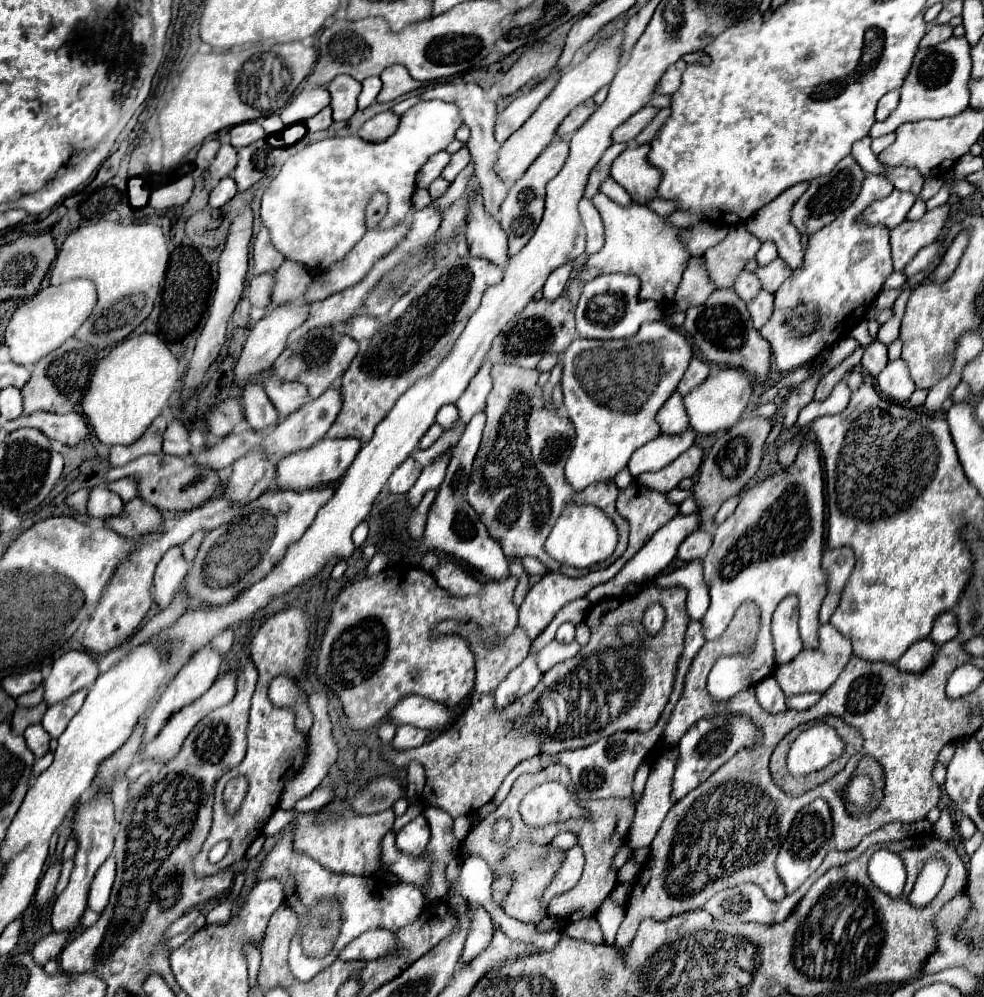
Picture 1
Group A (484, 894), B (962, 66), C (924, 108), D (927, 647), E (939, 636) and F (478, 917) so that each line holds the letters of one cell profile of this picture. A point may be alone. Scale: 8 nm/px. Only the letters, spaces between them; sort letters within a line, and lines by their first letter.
A
B C
D
E
F

